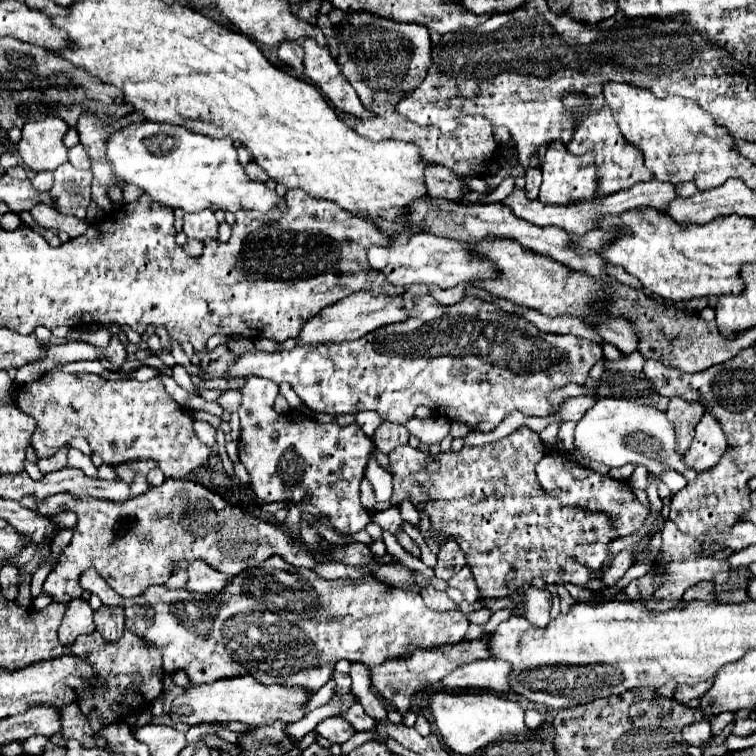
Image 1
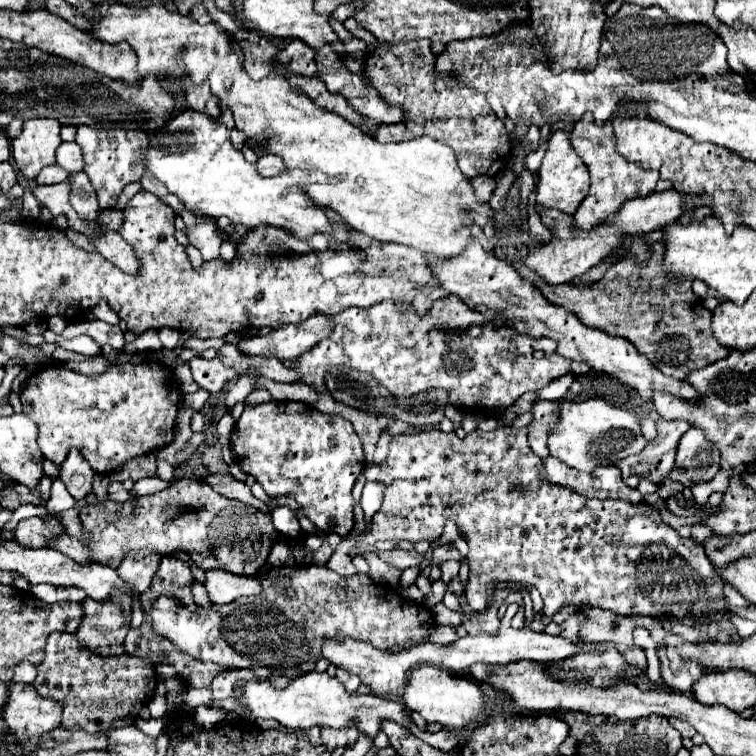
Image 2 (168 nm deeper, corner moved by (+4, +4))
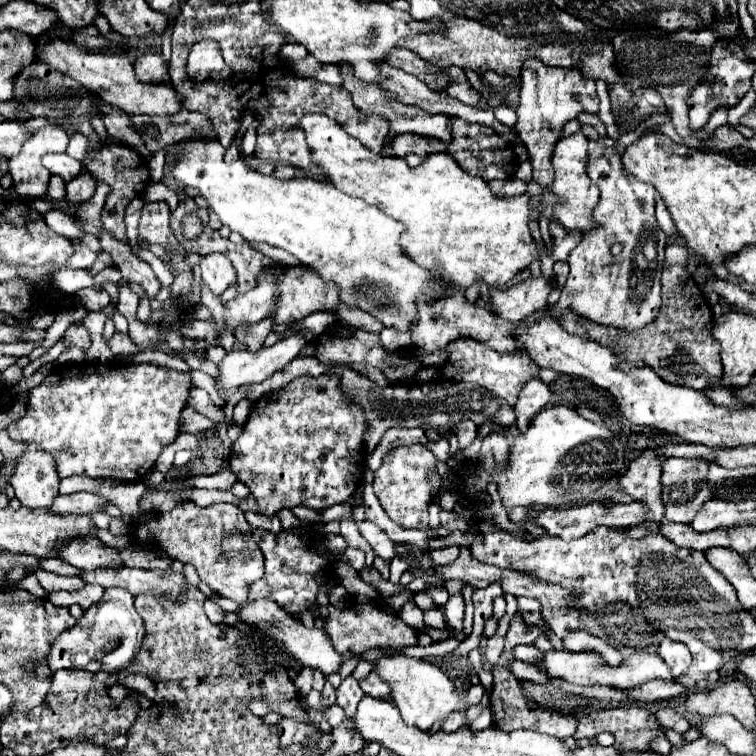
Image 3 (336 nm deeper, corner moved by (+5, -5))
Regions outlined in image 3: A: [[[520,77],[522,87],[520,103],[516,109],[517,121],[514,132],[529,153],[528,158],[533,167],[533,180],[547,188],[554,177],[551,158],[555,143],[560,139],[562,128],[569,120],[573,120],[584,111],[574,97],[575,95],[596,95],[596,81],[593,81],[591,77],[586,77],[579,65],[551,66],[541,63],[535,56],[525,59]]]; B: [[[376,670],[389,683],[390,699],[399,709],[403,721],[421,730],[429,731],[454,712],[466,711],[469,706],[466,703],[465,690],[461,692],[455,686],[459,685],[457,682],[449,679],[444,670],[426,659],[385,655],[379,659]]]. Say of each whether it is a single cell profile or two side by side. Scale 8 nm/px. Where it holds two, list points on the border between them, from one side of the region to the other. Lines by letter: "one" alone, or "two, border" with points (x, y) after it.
A: one
B: one

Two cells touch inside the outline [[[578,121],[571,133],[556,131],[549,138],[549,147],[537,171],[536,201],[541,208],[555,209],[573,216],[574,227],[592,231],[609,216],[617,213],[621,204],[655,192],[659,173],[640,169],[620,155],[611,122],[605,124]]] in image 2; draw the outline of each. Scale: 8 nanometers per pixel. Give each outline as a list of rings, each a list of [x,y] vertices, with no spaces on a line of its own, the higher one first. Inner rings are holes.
[[[578,121],[571,134],[571,145],[588,167],[591,184],[585,199],[580,203],[576,213],[574,227],[581,228],[584,232],[592,231],[609,216],[617,213],[621,204],[630,199],[637,199],[640,196],[649,196],[655,192],[656,185],[660,180],[659,173],[653,170],[640,169],[634,163],[629,163],[627,159],[620,155],[617,150],[616,139],[611,122],[605,124],[584,123]]]
[[[556,131],[549,138],[546,156],[537,171],[536,201],[541,208],[555,209],[573,216],[580,203],[588,195],[591,178],[588,167],[576,154],[571,145],[571,134],[567,131]]]

